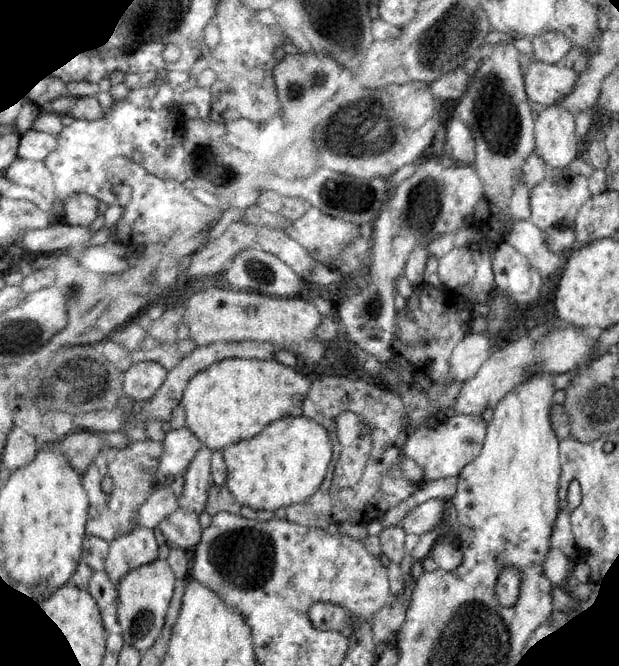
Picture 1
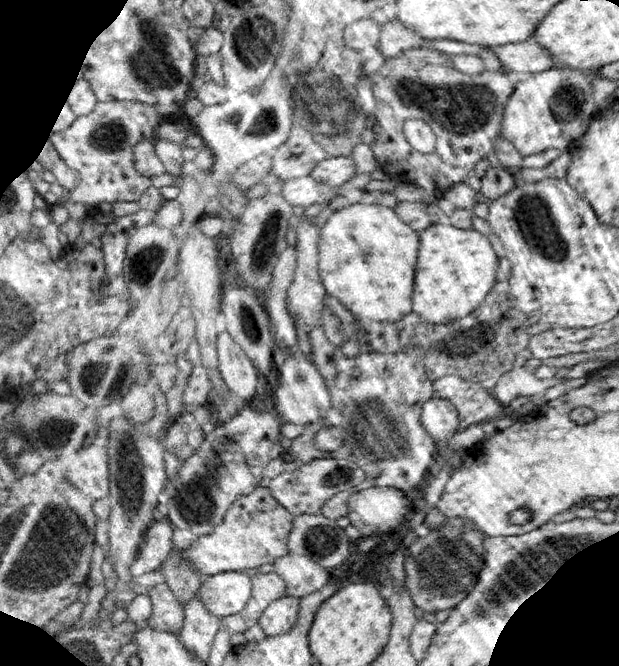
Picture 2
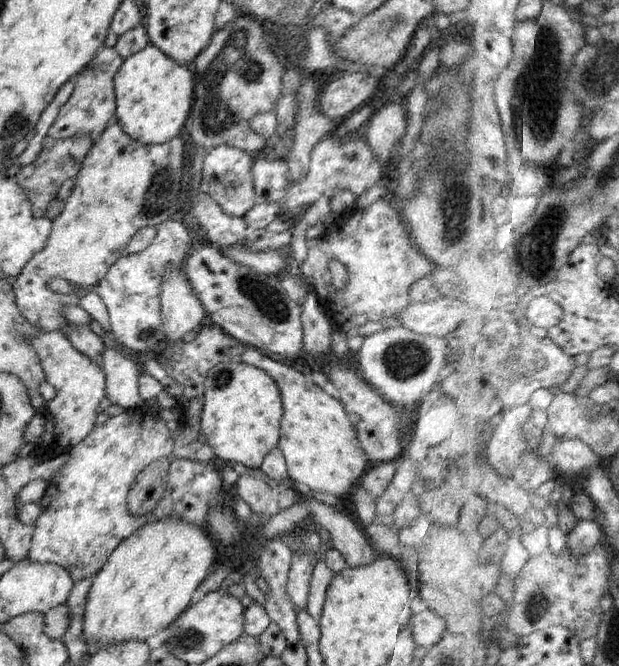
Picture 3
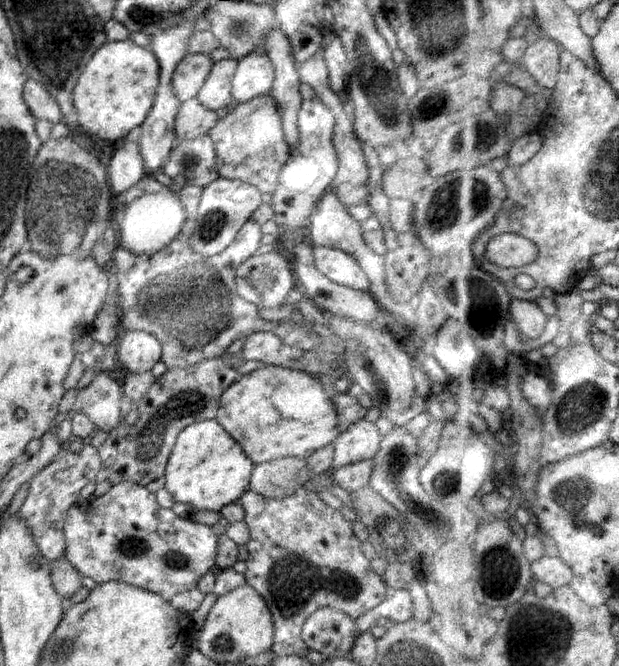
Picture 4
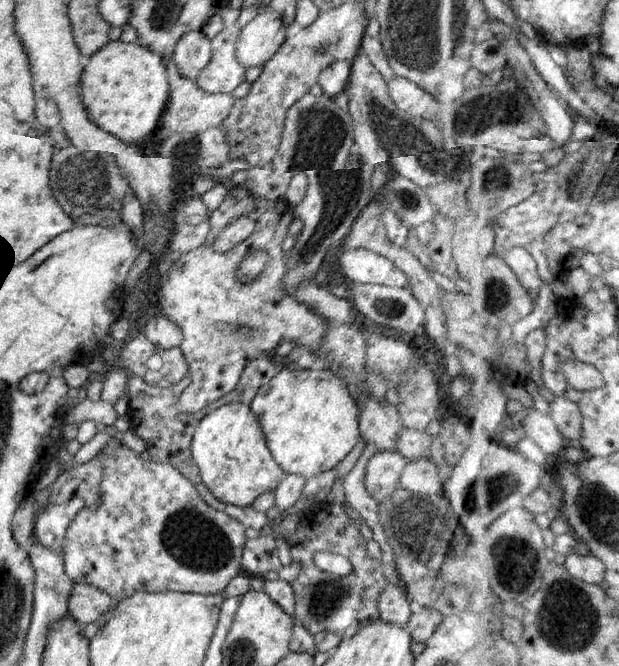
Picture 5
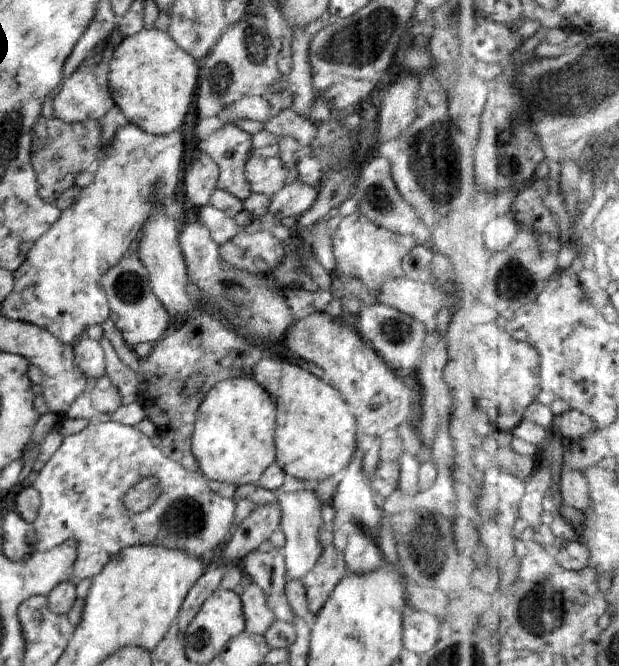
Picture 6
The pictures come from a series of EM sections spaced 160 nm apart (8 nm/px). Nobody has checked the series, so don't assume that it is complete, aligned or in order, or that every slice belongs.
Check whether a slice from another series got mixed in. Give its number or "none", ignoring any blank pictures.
none

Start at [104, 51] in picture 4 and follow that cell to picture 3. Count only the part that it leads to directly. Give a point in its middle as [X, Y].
[153, 97]

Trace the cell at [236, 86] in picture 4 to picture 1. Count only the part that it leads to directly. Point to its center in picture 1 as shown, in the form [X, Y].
[554, 130]

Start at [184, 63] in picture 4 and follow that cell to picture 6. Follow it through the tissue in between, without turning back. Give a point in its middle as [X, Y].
[198, 20]

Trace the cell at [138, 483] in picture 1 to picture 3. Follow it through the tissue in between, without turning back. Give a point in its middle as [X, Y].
[322, 577]

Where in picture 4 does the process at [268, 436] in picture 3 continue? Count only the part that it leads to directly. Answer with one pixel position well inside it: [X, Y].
[207, 470]

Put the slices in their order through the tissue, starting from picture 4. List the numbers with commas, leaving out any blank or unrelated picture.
4, 2, 5, 1, 6, 3

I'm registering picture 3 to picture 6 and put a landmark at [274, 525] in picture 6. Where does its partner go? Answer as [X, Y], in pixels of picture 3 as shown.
[276, 525]

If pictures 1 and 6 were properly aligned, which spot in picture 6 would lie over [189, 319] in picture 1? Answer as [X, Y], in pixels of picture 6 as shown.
[396, 409]

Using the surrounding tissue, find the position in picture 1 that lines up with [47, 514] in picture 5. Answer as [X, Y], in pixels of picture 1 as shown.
[361, 663]

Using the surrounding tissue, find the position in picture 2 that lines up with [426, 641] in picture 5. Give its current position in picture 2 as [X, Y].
[368, 13]

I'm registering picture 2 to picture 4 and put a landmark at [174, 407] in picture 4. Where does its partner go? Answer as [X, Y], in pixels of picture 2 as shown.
[451, 340]

